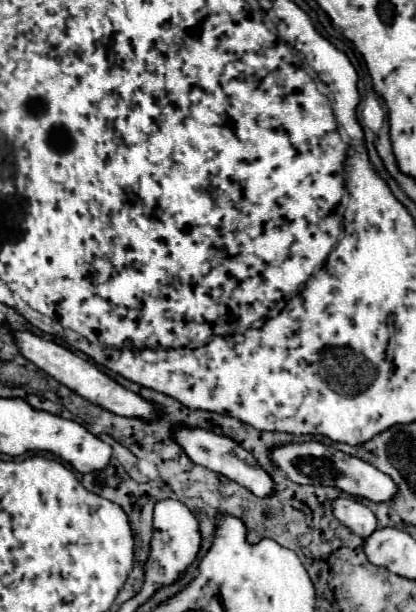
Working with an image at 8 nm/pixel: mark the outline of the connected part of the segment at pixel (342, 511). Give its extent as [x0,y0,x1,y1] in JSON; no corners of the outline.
[333,497,377,537]

